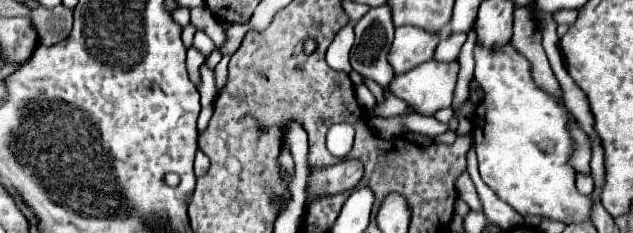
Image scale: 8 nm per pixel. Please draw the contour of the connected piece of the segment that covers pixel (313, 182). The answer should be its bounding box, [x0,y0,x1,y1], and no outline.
[307,159,363,203]

